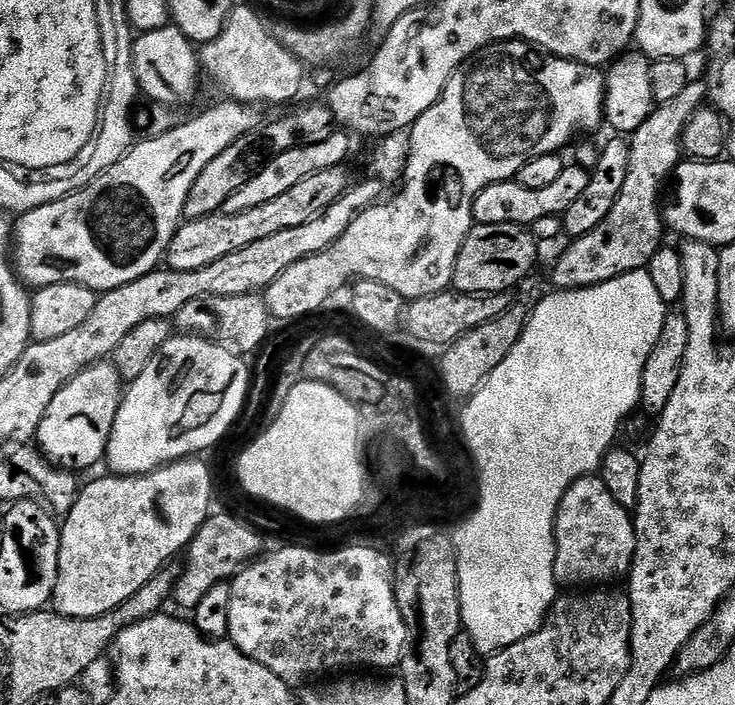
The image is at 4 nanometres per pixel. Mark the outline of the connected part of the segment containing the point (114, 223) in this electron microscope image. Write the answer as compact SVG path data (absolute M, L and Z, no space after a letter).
M225 99L223 103L206 109L201 116L196 116L193 120L188 120L185 124L178 125L177 128L169 127L159 134L149 135L149 140L144 140L141 144L140 141L133 143L132 149L121 160L114 162L114 166L107 168L102 175L94 178L85 188L79 188L78 191L71 192L66 198L55 200L46 206L38 206L38 210L30 210L23 213L14 224L14 267L17 276L32 290L54 286L55 284L84 284L87 288L92 289L93 292L103 294L114 290L118 286L132 284L148 272L157 271L165 259L176 229L180 227L185 219L184 207L186 206L186 198L190 194L190 186L194 186L194 182L198 182L198 174L202 174L202 170L206 166L210 166L210 162L214 162L214 158L218 158L218 154L222 154L222 150L226 150L226 146L230 146L238 138L242 138L242 134L259 128L262 123L262 117L260 117L261 109L259 107L237 104L235 100L230 99Z

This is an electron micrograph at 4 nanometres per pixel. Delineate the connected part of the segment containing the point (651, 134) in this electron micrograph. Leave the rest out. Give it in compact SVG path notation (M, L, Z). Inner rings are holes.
M689 82L674 98L674 102L666 102L651 111L645 121L638 126L636 132L631 133L628 149L630 150L630 170L626 170L626 182L622 182L622 190L606 218L590 234L582 234L571 241L572 244L556 260L552 268L552 288L572 292L576 288L589 288L602 282L610 282L610 278L618 278L627 272L639 268L647 269L649 261L662 247L660 239L666 236L666 225L662 215L662 199L660 200L660 187L664 179L675 173L676 165L681 163L682 149L680 135L684 133L684 124L706 100L706 88L703 83Z

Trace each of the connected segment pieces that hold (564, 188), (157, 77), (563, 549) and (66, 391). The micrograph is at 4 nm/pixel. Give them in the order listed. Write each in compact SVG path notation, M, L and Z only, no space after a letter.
M572 162L564 167L561 176L551 186L545 186L543 190L526 190L526 186L517 184L515 179L495 183L494 186L487 187L476 196L472 207L473 221L484 225L531 226L538 218L547 215L563 217L565 210L574 206L574 201L582 194L582 190L586 190L589 179L589 169Z
M174 26L139 33L132 41L132 57L141 93L160 104L186 103L202 81L197 45Z
M599 475L576 480L566 490L556 511L557 585L568 590L584 590L589 586L608 586L611 580L623 581L632 569L636 549L636 526L629 509L623 508L606 490Z
M101 362L82 370L58 394L54 394L54 402L50 402L50 410L46 410L46 418L36 431L35 443L39 451L58 468L71 470L73 473L80 474L83 468L92 468L96 463L105 459L108 451L108 439L114 430L114 418L120 409L122 399L122 381L116 365L111 362Z

